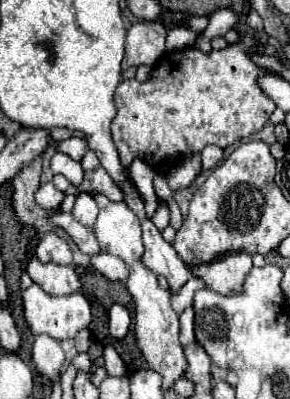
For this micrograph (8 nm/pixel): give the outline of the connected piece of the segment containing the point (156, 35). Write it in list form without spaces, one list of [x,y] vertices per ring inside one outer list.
[[[138,21],[128,29],[126,35],[126,55],[122,69],[138,65],[154,65],[164,53],[166,27],[156,21]]]

